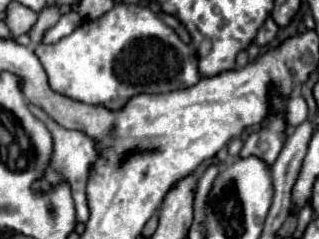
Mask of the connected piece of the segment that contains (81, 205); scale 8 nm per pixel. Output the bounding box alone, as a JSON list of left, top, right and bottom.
[30,105,94,223]

